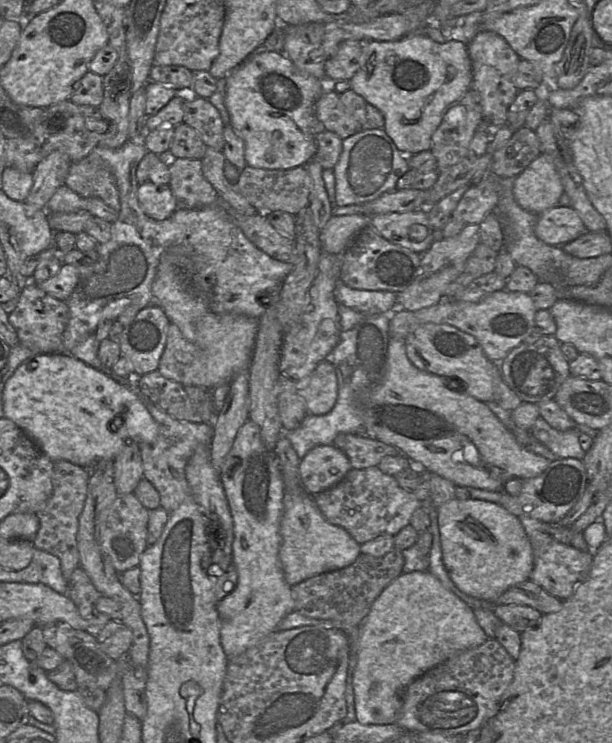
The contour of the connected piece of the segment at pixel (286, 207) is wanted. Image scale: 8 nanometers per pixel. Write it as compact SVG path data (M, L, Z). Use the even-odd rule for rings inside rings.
M246 165L240 171L236 185L247 201L261 213L282 211L295 216L310 203L310 177L304 166L288 170L266 170Z

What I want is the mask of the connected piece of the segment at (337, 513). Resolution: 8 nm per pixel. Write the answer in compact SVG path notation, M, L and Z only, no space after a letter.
M378 466L352 468L339 483L313 498L328 522L347 530L361 545L382 535L396 535L410 524L414 511L423 504L412 492L401 488L394 476L383 473Z

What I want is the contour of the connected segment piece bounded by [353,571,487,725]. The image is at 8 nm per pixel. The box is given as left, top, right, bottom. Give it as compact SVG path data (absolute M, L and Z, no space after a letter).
M428 571L402 573L375 599L360 625L357 665L353 673L356 721L362 725L393 724L407 687L431 668L487 640L474 611Z

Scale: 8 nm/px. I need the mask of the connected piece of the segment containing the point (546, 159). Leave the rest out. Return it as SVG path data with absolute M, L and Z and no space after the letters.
M540 153L535 160L514 178L513 195L526 211L541 214L557 206L564 193L561 178L548 154Z

